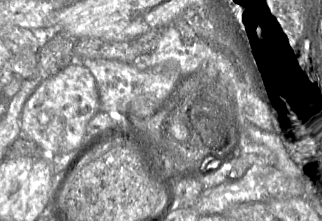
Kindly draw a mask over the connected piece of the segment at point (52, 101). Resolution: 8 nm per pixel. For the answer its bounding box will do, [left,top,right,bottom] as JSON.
[21,62,100,158]

